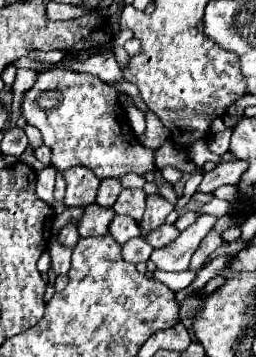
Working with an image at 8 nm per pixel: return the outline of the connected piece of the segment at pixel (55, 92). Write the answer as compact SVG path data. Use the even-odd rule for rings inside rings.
M69 69L37 73L35 85L23 99L23 117L41 131L45 145L53 149L51 165L59 171L83 165L103 179L123 177L127 173L145 177L145 173L155 169L155 149L141 145L133 135L117 89L91 73L75 73Z

